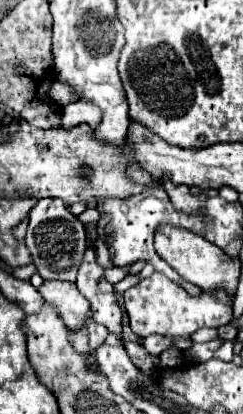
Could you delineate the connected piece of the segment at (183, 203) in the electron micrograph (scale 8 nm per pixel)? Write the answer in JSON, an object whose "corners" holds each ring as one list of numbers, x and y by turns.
{"corners":[[163,176,163,188,165,188,165,192,169,194,171,202,173,202,179,210,183,210,183,212,195,212,195,208,201,206,199,198,197,198,197,196,191,196,189,186,185,186,185,184,177,186,177,184,171,182,171,178]]}

